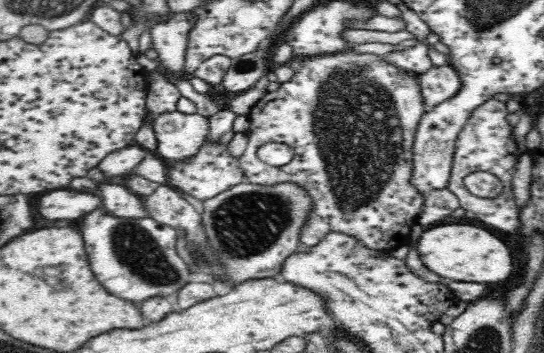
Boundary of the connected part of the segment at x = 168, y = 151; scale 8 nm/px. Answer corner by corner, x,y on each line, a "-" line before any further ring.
166,111
154,118
152,126
157,141
153,153
165,161
192,157
209,134
208,117
198,112

